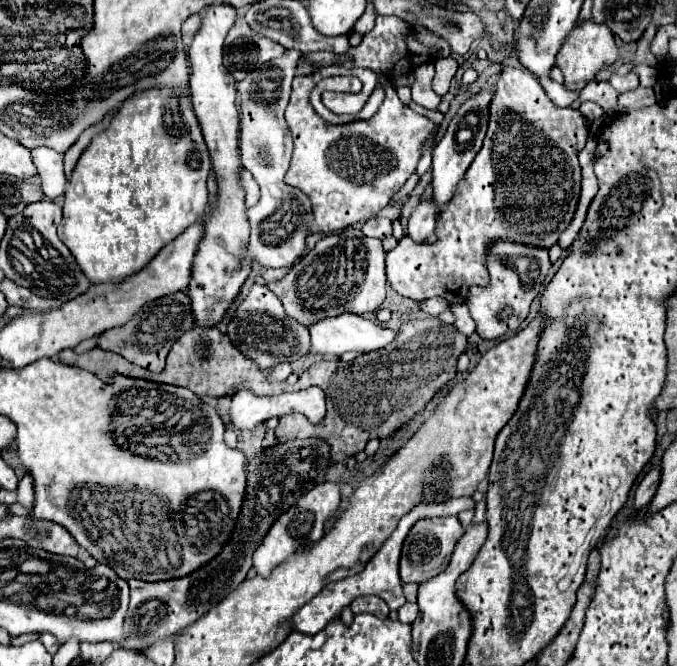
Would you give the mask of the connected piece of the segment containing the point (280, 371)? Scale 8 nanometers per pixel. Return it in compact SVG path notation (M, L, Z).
M283 362L275 366L268 376L268 381L271 383L282 382L292 373L292 368L289 362Z

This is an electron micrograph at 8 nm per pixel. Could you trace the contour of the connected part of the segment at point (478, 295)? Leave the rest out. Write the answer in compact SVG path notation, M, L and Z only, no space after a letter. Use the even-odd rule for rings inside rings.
M493 240L485 254L485 266L489 270L489 284L471 286L467 294L467 306L477 324L477 334L485 340L493 340L521 326L521 322L529 314L529 306L533 298L539 294L543 286L543 280L551 268L551 260L549 260L547 248L529 246L521 242L511 242L511 240ZM523 256L529 256L529 276L519 278L519 270L513 264L513 260Z

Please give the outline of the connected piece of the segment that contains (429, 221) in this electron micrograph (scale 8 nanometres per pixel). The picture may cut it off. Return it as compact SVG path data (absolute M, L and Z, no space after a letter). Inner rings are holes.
M431 200L429 202L421 202L407 224L407 236L415 242L415 244L423 244L427 240L429 234L435 232L435 210L431 210Z

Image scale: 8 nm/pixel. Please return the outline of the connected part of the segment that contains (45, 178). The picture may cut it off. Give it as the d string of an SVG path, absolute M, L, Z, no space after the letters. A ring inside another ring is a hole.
M33 148L31 160L37 168L37 174L41 176L43 192L49 200L55 200L65 192L65 174L63 174L63 156L51 148Z

